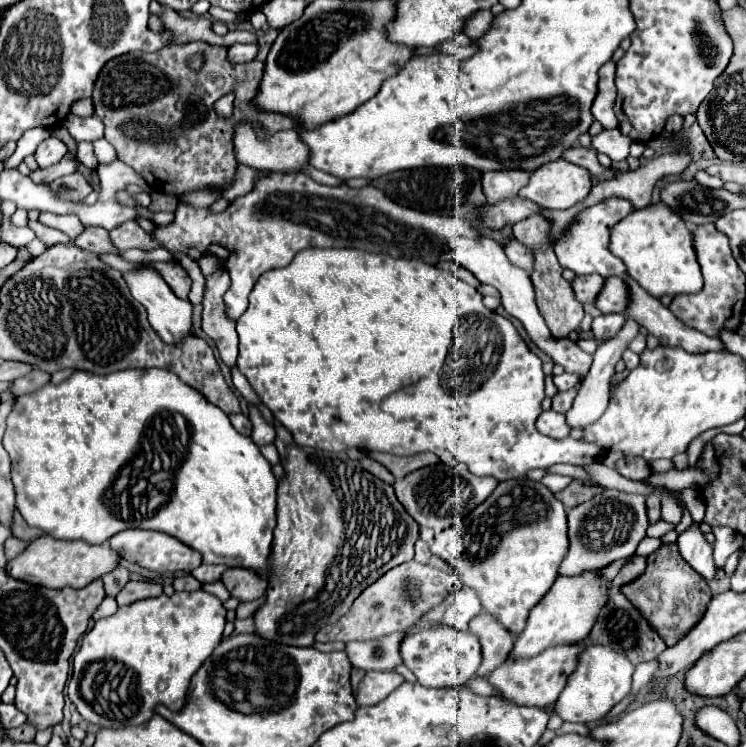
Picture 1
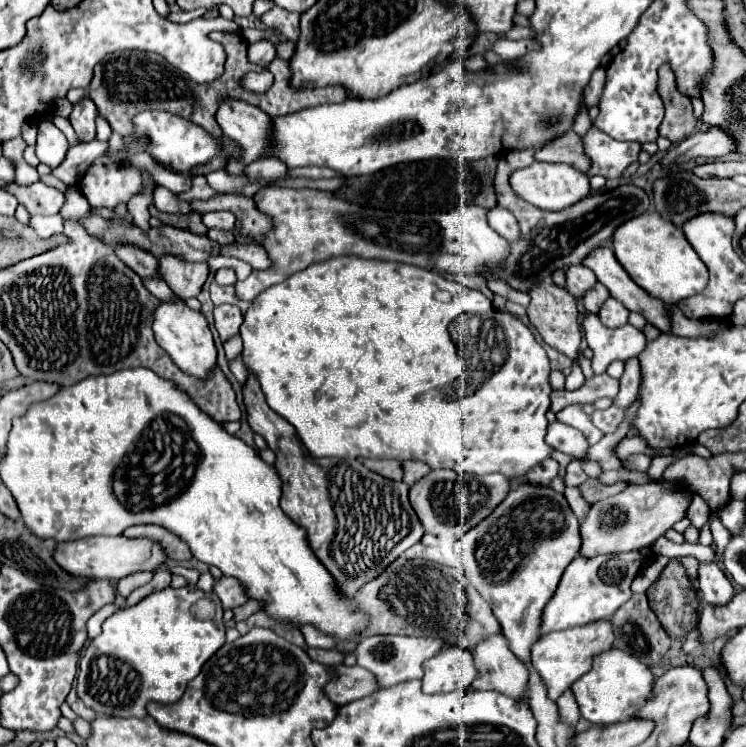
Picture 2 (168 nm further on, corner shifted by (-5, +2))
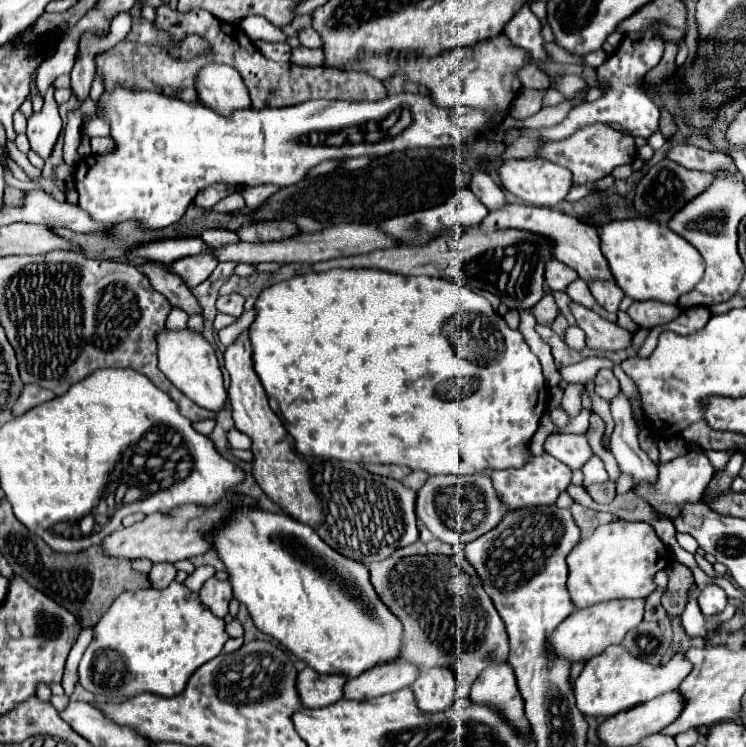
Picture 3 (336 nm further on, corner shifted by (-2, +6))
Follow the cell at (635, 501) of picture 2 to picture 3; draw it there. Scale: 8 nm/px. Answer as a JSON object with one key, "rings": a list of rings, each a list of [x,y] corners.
{"rings":[[[691,444],[687,448],[687,454],[685,456],[679,456],[675,458],[673,462],[667,462],[667,464],[661,464],[659,466],[659,478],[657,478],[657,484],[655,486],[637,486],[635,492],[641,494],[647,502],[651,502],[661,514],[667,514],[669,518],[673,518],[673,514],[677,514],[677,510],[681,510],[681,506],[685,502],[699,502],[707,484],[711,482],[713,474],[715,474],[715,468],[711,466],[709,458],[705,456],[705,450],[699,446],[699,444]]]}

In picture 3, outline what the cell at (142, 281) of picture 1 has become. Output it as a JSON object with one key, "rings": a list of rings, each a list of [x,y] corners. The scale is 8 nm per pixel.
{"rings":[[[163,330],[159,334],[157,342],[159,342],[159,368],[161,368],[161,372],[183,394],[187,394],[195,404],[203,406],[205,410],[211,410],[211,412],[225,410],[227,392],[223,386],[223,374],[219,370],[215,350],[207,344],[207,340],[201,334],[193,334],[191,330],[181,330],[181,332]]]}

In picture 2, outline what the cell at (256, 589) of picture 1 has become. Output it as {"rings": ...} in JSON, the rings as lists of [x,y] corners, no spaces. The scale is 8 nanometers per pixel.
{"rings":[[[222,576],[216,584],[214,584],[214,592],[220,598],[224,608],[236,608],[248,602],[248,594],[244,592],[244,586],[230,576]]]}

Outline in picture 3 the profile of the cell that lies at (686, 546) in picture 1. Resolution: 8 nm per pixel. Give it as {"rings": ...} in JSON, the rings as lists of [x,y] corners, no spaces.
{"rings":[[[709,584],[697,596],[697,604],[699,604],[703,616],[715,616],[715,614],[719,614],[719,612],[725,610],[725,606],[727,606],[727,594],[719,586]]]}

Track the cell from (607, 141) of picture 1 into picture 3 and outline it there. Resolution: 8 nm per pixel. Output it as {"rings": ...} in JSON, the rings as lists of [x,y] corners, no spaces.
{"rings":[[[587,124],[581,126],[575,134],[571,134],[565,140],[557,142],[547,142],[541,144],[537,150],[539,158],[545,158],[549,162],[557,162],[561,166],[567,166],[573,174],[573,184],[587,184],[587,182],[597,182],[613,172],[613,168],[631,164],[633,158],[637,158],[637,148],[631,136],[623,136],[617,130],[609,128],[607,124]]]}

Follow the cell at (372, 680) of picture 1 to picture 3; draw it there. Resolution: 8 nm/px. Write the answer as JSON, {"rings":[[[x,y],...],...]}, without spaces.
{"rings":[[[305,668],[297,674],[295,688],[305,708],[321,708],[341,700],[345,682],[345,678],[321,678],[321,674],[313,674],[313,670]]]}

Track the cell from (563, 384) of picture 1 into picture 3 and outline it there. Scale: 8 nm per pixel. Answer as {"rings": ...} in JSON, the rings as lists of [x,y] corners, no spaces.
{"rings":[[[569,302],[571,314],[577,320],[577,326],[585,332],[587,336],[587,346],[593,350],[621,350],[627,348],[629,340],[631,340],[631,332],[625,328],[619,328],[617,324],[601,318],[599,314],[595,314],[593,310],[577,304],[577,302]]]}

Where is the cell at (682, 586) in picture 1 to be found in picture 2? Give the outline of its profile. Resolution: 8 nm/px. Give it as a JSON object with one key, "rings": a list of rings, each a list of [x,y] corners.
{"rings":[[[670,560],[666,564],[666,568],[660,574],[660,578],[648,588],[646,596],[648,596],[650,608],[656,612],[658,620],[660,620],[662,628],[666,630],[666,634],[674,642],[684,642],[688,638],[688,634],[698,626],[698,616],[700,616],[698,604],[700,604],[700,598],[696,594],[694,582],[686,574],[686,568],[678,560]]]}

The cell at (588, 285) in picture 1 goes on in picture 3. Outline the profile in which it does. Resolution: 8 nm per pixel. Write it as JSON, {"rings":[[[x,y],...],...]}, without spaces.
{"rings":[[[549,260],[545,264],[545,286],[553,292],[565,290],[565,286],[569,286],[569,282],[573,282],[577,278],[579,278],[579,274],[573,268],[565,266],[563,262]]]}

